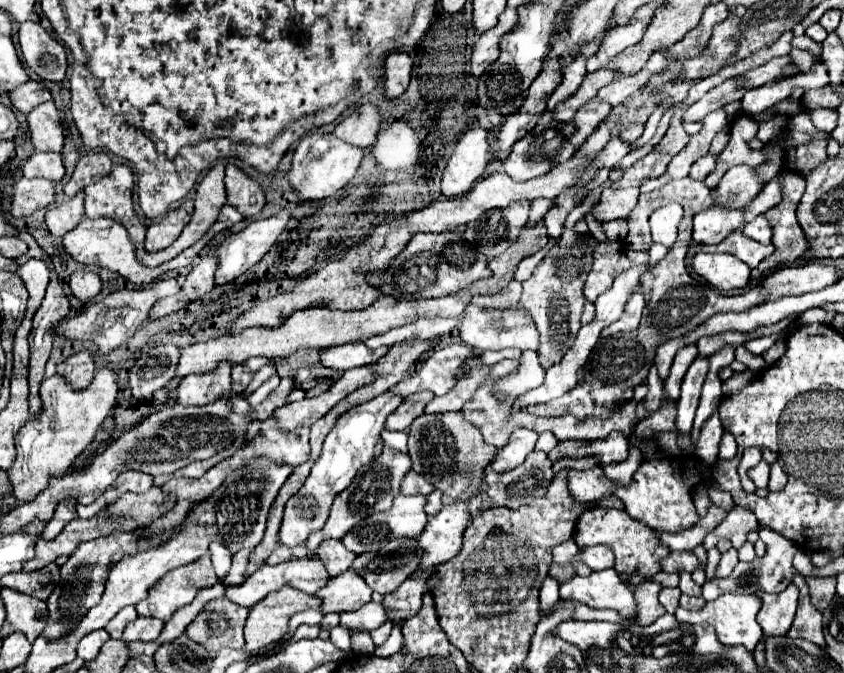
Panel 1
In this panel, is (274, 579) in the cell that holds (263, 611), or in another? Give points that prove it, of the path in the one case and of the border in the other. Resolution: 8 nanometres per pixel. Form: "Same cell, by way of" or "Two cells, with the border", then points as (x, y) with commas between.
Two cells, with the border (249, 609), (258, 604), (260, 600), (266, 598), (268, 594), (277, 592), (286, 586), (294, 587), (309, 595), (316, 595)

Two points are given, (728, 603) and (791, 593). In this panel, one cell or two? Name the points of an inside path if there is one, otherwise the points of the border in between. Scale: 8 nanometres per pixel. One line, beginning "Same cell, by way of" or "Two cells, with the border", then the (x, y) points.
Two cells, with the border (758, 594), (761, 598), (762, 605), (757, 615), (757, 621), (758, 624), (760, 624), (761, 626), (762, 632), (764, 633), (764, 637)

